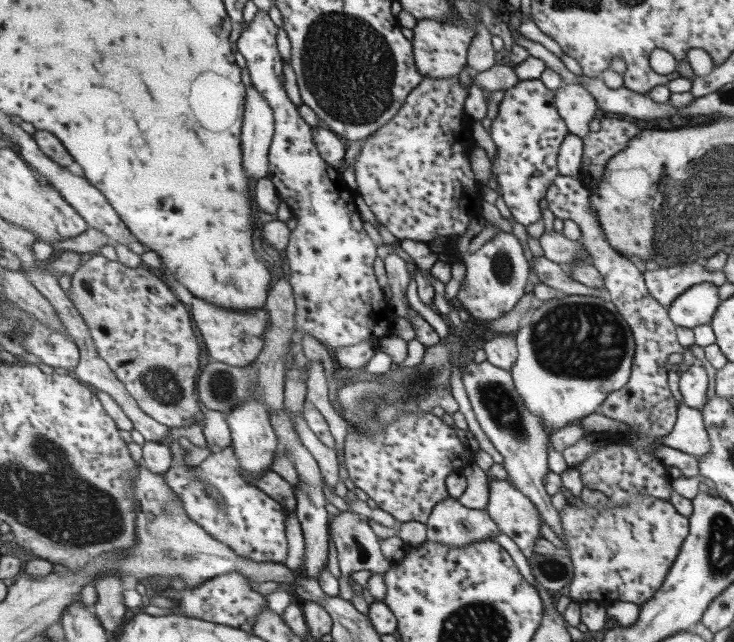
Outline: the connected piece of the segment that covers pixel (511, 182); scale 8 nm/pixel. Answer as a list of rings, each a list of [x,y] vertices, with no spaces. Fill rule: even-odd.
[[[540,79],[523,80],[505,92],[492,122],[490,135],[497,150],[492,172],[497,176],[501,196],[513,219],[525,227],[543,218],[541,209],[549,187],[560,174],[560,150],[570,131],[556,100],[556,92]]]

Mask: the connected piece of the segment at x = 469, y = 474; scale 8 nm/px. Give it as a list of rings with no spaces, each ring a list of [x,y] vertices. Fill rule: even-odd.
[[[473,460],[465,469],[462,469],[461,474],[467,480],[467,490],[457,500],[463,506],[475,510],[487,508],[491,489],[489,488],[489,479],[487,479],[485,473],[476,464],[476,460]]]

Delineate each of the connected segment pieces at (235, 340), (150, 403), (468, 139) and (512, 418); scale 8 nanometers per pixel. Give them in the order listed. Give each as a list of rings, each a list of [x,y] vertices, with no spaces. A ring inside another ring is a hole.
[[[194,295],[191,306],[193,307],[193,318],[197,321],[198,331],[202,335],[212,361],[216,360],[233,367],[246,368],[254,364],[265,352],[266,333],[272,324],[271,315],[265,308],[239,312],[233,308],[223,308],[217,304],[211,304]]]
[[[97,253],[85,261],[72,277],[68,296],[85,318],[100,356],[116,372],[117,378],[125,384],[127,391],[149,416],[170,428],[191,426],[197,424],[197,421],[205,426],[205,414],[195,394],[197,374],[201,368],[198,334],[193,330],[187,308],[163,280],[153,276],[149,270],[143,270],[143,265],[129,268]]]
[[[425,75],[423,81],[419,87],[416,88],[412,94],[409,95],[408,102],[401,107],[401,110],[397,113],[396,118],[390,120],[390,122],[375,132],[371,136],[368,136],[366,142],[363,143],[363,149],[361,153],[357,155],[355,159],[355,168],[357,168],[357,182],[358,188],[354,193],[360,194],[364,199],[364,202],[368,205],[370,210],[375,214],[376,218],[397,238],[400,240],[415,240],[415,242],[424,242],[428,246],[435,238],[455,238],[455,236],[463,236],[465,230],[471,226],[473,218],[481,218],[483,216],[483,193],[481,182],[476,179],[475,173],[472,169],[472,151],[476,149],[477,142],[473,140],[473,134],[471,134],[471,126],[475,120],[467,114],[465,110],[465,100],[469,98],[469,89],[465,86],[461,86],[461,80],[459,78],[441,78],[429,77]]]
[[[484,361],[480,364],[467,364],[462,379],[478,421],[489,436],[489,440],[504,457],[504,469],[508,473],[508,479],[511,479],[513,484],[535,503],[543,515],[544,522],[565,541],[565,552],[571,556],[571,544],[565,538],[565,526],[561,520],[561,512],[553,506],[551,496],[547,494],[543,483],[543,478],[545,479],[545,475],[550,471],[547,445],[552,436],[551,432],[547,430],[543,418],[533,414],[525,407],[510,371]]]

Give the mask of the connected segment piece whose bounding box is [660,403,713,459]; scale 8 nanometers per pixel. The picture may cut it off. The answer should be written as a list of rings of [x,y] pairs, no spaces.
[[[680,404],[677,424],[669,435],[660,436],[660,441],[665,446],[673,447],[696,459],[702,458],[711,451],[711,438],[705,428],[705,422],[698,409]]]

